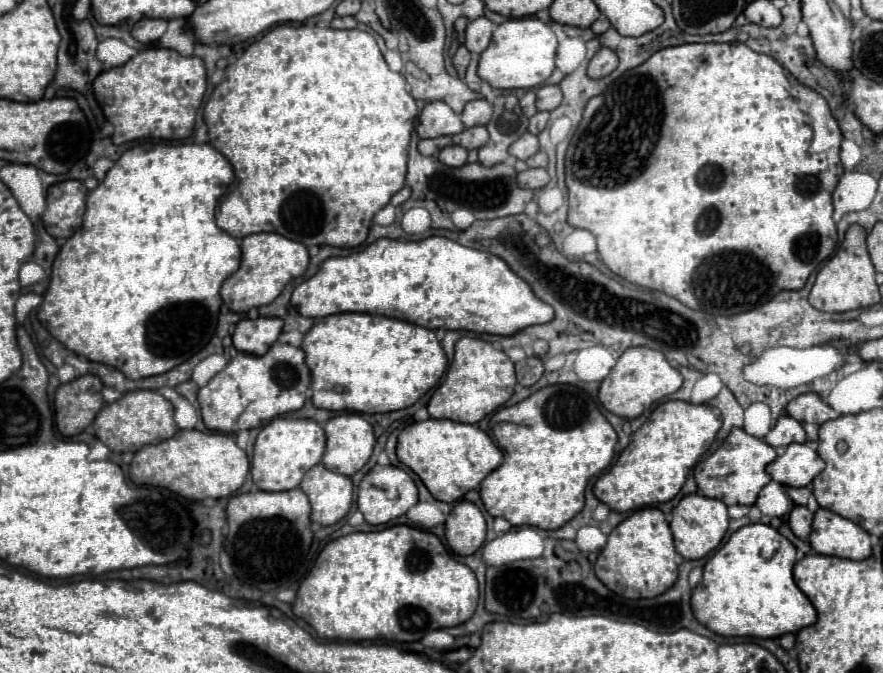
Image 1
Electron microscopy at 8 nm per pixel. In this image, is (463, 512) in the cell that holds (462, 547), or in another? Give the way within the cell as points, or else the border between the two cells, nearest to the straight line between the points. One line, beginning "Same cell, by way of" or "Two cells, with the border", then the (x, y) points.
Same cell, by way of (452, 538)

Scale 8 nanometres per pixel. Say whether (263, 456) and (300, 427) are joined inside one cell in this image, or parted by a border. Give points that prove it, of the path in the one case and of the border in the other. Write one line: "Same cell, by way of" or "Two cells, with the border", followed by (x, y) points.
Same cell, by way of (278, 455), (302, 433)

